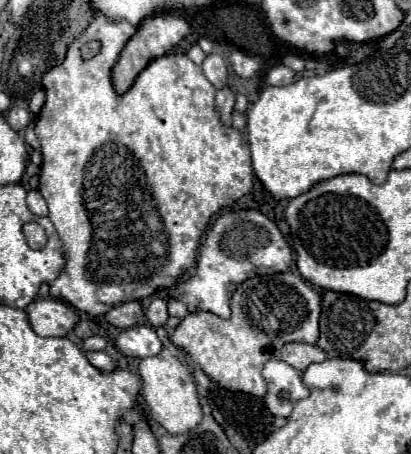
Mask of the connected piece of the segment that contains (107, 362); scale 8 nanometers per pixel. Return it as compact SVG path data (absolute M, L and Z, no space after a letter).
M86 352L86 358L88 358L88 362L92 364L92 366L96 366L98 370L102 370L102 372L112 372L114 370L114 362L112 362L112 358L106 354L106 352Z

